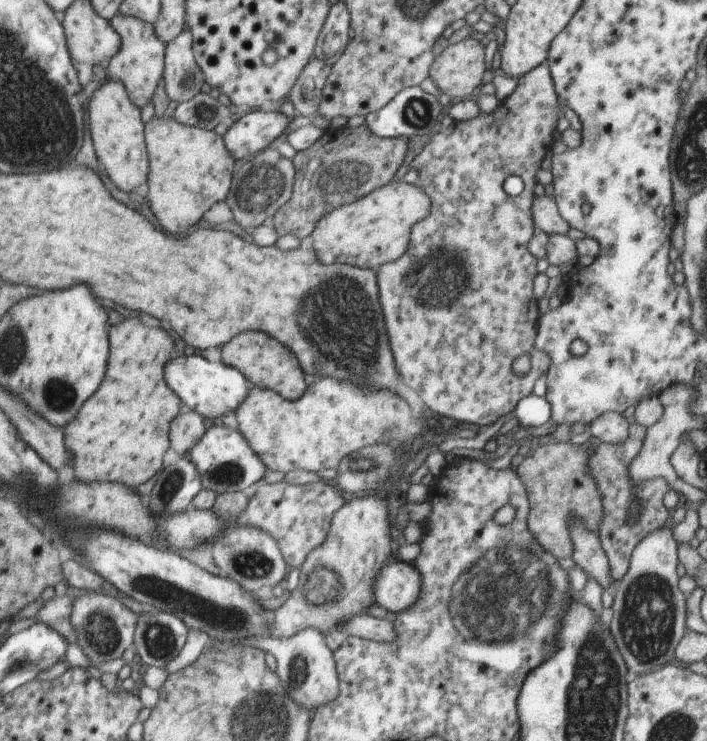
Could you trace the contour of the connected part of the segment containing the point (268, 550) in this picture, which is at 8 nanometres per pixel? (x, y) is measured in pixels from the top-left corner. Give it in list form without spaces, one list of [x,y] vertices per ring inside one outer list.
[[[240,525],[228,530],[211,547],[214,562],[222,575],[236,581],[246,591],[257,592],[260,588],[272,588],[278,584],[288,570],[285,556],[280,554],[278,546],[276,538],[270,533],[251,525]]]

